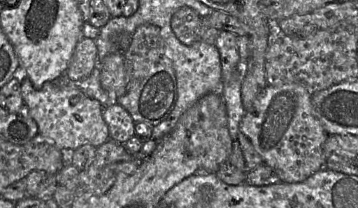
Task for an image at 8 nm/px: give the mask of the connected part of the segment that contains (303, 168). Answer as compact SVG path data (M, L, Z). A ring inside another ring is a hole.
M300 84L267 85L255 99L251 110L244 114L239 130L251 142L263 163L277 173L282 183L305 181L324 166L323 147L328 134L314 112L312 94Z

